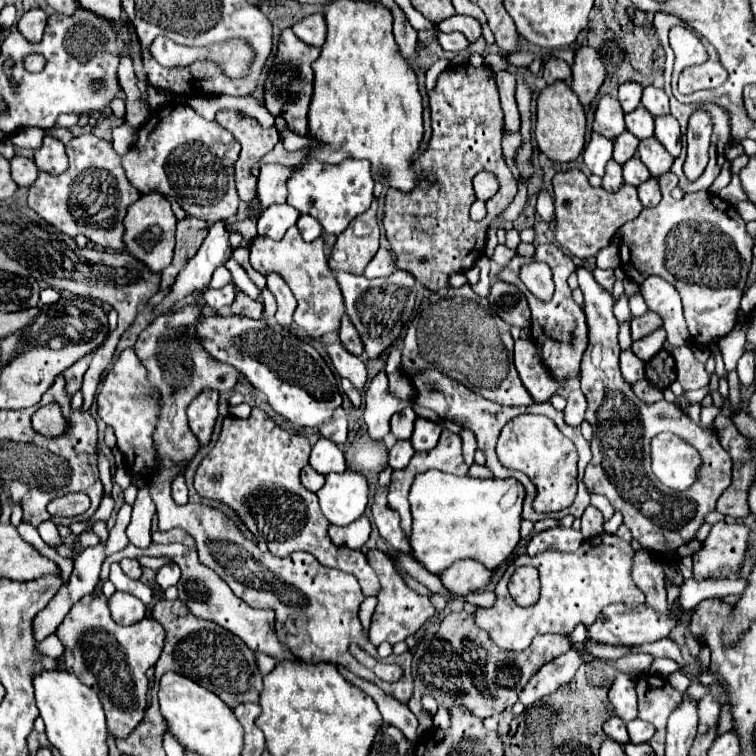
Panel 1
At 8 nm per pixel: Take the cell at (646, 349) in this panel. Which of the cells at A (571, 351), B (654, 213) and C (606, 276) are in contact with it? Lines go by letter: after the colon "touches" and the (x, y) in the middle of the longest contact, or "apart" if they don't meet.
A: apart
B: apart
C: apart

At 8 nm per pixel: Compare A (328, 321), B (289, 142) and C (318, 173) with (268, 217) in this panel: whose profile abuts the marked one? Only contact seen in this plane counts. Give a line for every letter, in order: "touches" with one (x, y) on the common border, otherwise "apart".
A: touches (275, 239)
B: apart
C: touches (293, 207)

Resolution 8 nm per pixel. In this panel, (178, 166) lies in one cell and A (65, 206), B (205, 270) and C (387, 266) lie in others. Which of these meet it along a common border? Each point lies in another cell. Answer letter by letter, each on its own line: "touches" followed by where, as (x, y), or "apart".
A: touches (127, 178)
B: touches (218, 221)
C: apart

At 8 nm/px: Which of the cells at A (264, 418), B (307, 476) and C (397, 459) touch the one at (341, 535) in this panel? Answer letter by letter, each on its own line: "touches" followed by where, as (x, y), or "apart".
A: touches (336, 545)
B: apart
C: apart

